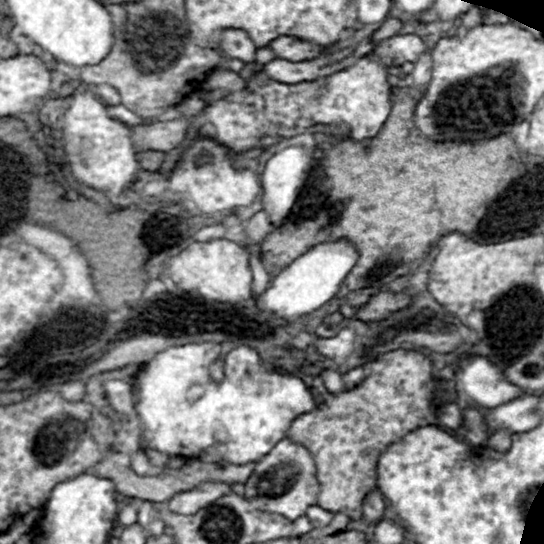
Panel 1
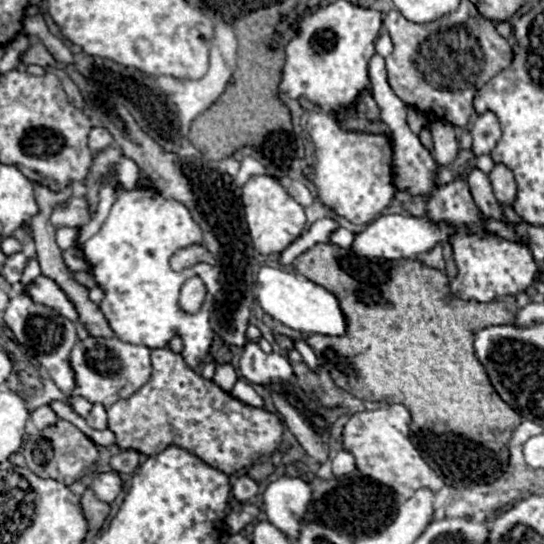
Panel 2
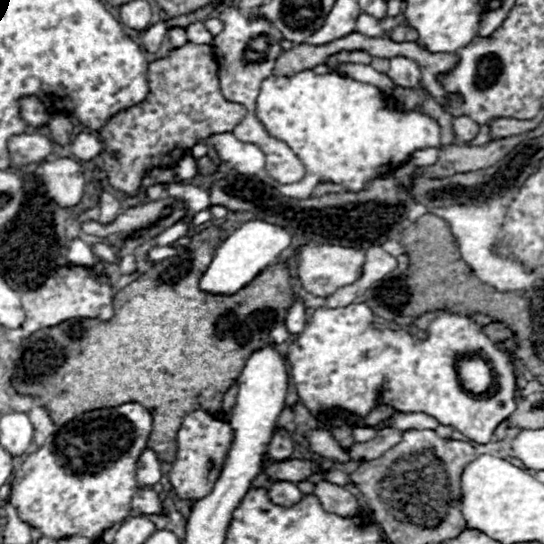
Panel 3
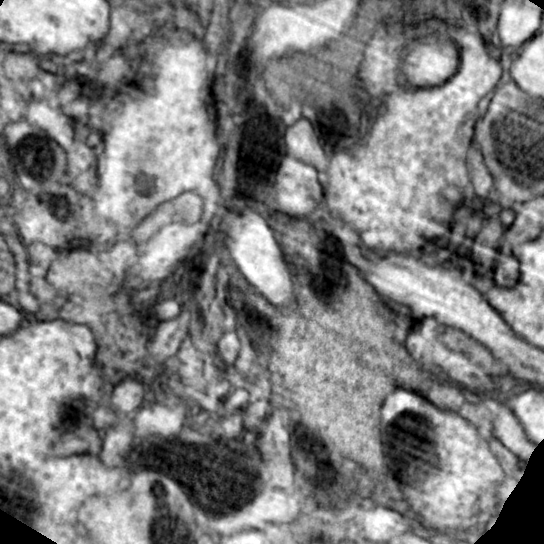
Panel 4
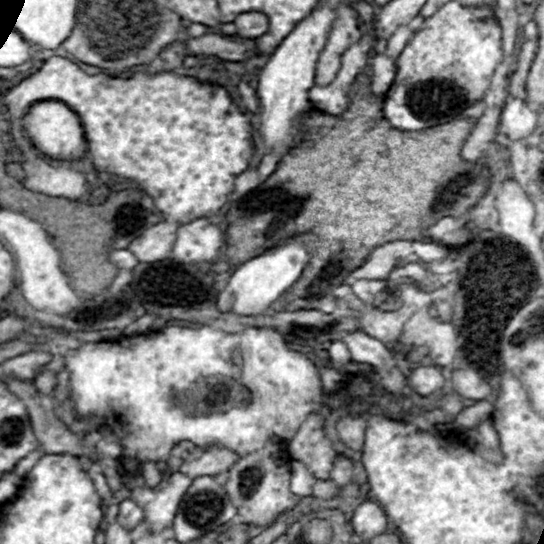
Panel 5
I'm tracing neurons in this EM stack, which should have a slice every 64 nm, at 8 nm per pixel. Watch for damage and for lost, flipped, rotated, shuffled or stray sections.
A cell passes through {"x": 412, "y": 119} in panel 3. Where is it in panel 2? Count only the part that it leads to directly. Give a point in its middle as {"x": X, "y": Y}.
{"x": 130, "y": 257}

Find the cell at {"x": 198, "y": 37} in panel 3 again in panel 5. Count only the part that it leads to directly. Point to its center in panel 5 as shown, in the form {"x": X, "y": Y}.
{"x": 327, "y": 489}

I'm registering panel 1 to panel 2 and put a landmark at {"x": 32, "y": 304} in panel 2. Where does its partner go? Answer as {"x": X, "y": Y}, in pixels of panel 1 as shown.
{"x": 189, "y": 525}

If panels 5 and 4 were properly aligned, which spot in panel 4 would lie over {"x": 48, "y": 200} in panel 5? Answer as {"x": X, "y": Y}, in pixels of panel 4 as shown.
{"x": 360, "y": 44}

